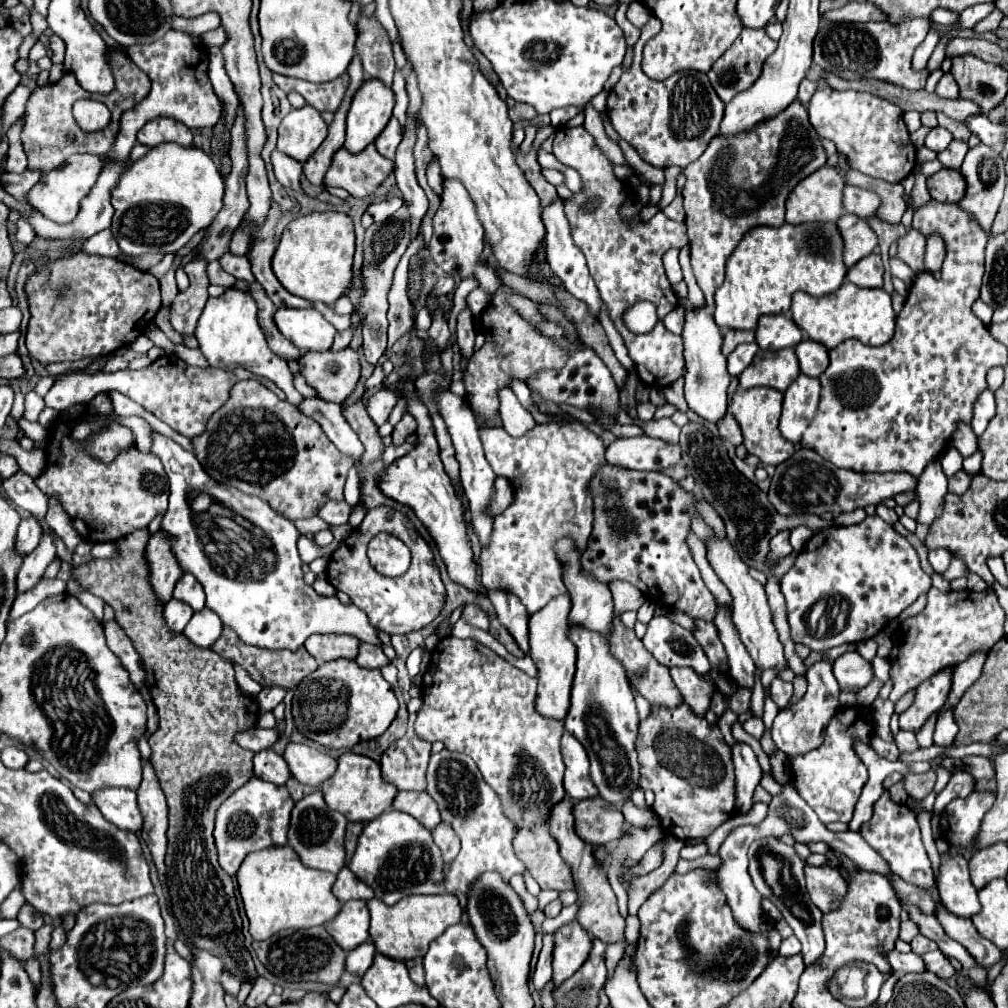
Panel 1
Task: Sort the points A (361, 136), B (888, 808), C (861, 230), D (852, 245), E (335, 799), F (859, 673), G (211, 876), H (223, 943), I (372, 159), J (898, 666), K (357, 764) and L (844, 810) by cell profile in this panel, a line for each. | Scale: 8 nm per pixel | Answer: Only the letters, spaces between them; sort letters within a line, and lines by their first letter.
A
B
C D
E K
F
G H
I
J
L

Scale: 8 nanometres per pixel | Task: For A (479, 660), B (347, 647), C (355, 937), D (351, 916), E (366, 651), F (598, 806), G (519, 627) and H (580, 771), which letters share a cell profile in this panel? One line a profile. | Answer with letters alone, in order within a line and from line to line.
A
B
C D
E
F
G
H

